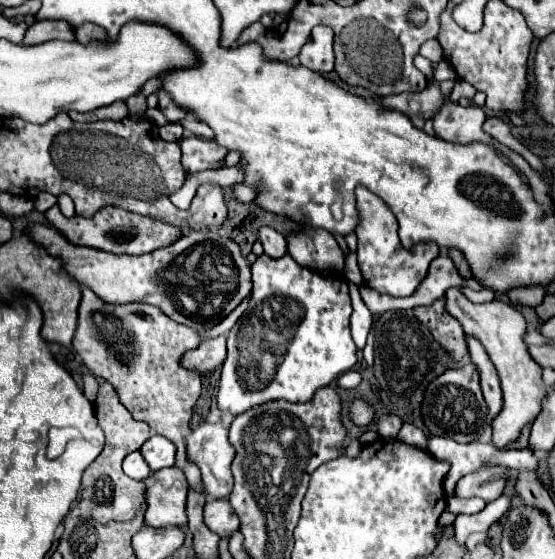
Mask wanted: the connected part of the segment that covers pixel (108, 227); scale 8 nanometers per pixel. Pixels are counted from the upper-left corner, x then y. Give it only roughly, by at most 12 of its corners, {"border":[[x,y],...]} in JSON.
{"border":[[106,207],[92,219],[44,215],[70,243],[150,253],[182,235],[162,221]]}

